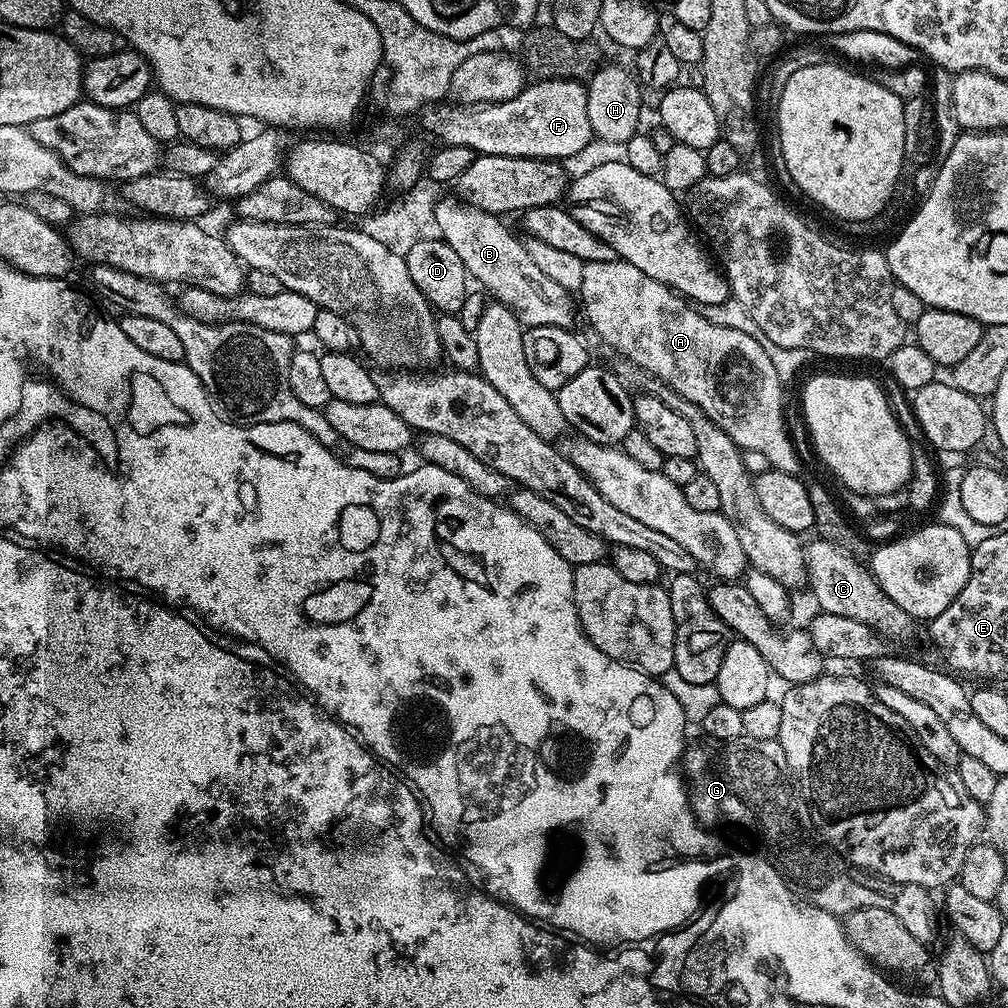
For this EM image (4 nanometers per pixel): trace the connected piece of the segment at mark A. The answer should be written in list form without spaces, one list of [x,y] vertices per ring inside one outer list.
[[[614,259],[610,262],[594,262],[593,264],[585,264],[584,273],[582,274],[582,286],[578,293],[579,299],[584,299],[584,304],[588,307],[588,316],[592,320],[601,320],[608,329],[604,332],[604,340],[608,344],[620,344],[619,355],[624,358],[630,358],[637,368],[645,370],[656,370],[652,368],[672,368],[672,380],[670,379],[670,387],[677,394],[687,400],[696,401],[699,408],[703,408],[705,413],[711,415],[714,421],[722,430],[726,430],[726,434],[730,434],[730,438],[736,442],[741,450],[745,453],[757,452],[760,456],[768,459],[767,463],[773,468],[781,468],[783,472],[799,473],[800,460],[796,457],[796,448],[792,445],[792,440],[788,437],[788,428],[784,425],[784,392],[785,385],[780,383],[778,378],[778,370],[774,370],[774,365],[770,363],[770,357],[766,355],[766,350],[762,350],[762,346],[758,346],[758,342],[754,342],[754,338],[750,338],[750,334],[742,334],[742,330],[730,330],[726,326],[718,326],[714,322],[710,322],[704,317],[703,311],[697,310],[690,306],[689,301],[683,296],[672,291],[662,282],[654,282],[654,278],[646,278],[646,274],[642,274],[642,270],[638,270],[638,266],[630,266],[622,259]]]

